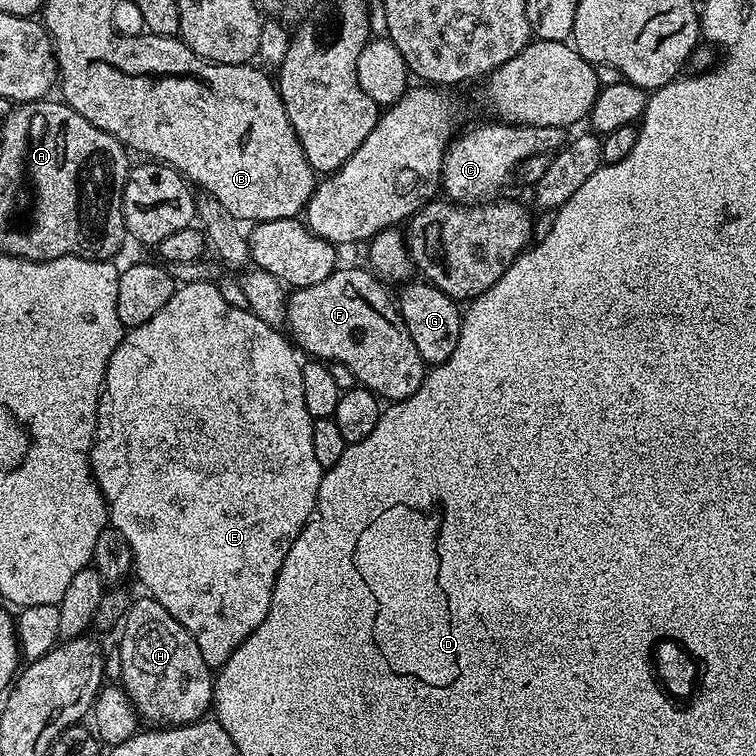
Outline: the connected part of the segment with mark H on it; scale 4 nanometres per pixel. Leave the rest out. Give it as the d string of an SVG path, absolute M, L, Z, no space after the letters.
M141 596L141 600L133 599L124 613L119 683L141 721L149 720L152 726L195 724L213 707L213 669L202 658L192 635L157 600Z

